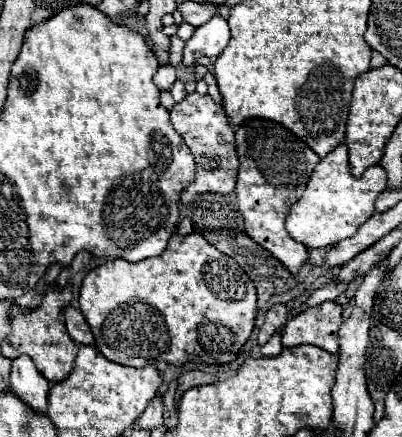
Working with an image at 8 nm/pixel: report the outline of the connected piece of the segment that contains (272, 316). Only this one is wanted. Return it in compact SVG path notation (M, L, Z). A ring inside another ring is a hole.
M277 304L273 306L269 312L267 312L267 318L265 318L265 324L257 336L257 342L259 346L263 346L277 330L283 328L283 324L287 322L287 308L283 304Z

